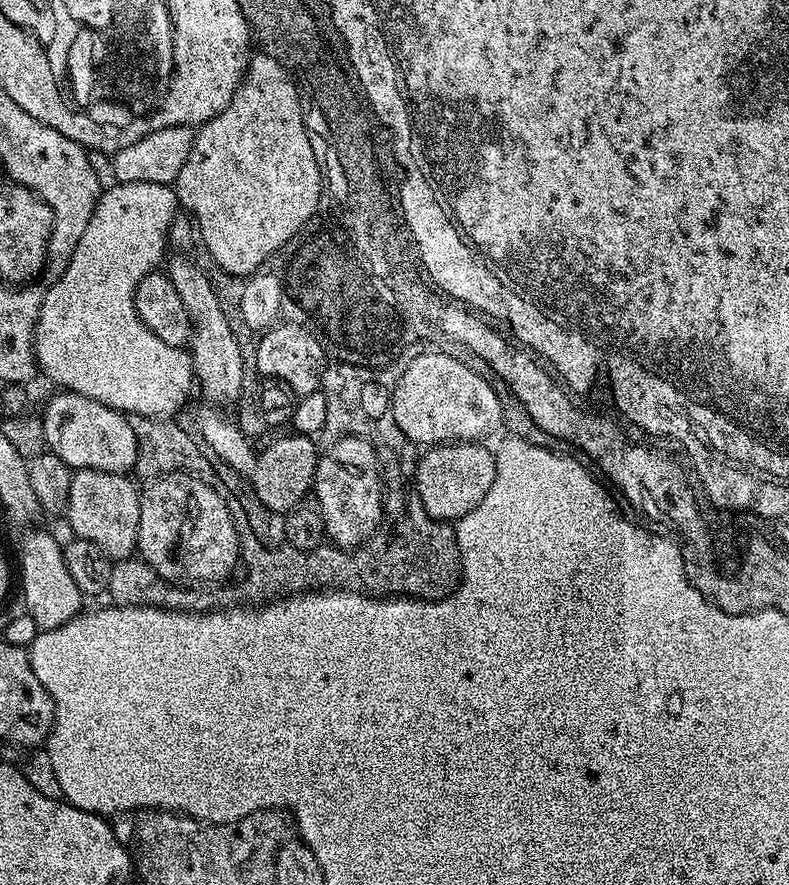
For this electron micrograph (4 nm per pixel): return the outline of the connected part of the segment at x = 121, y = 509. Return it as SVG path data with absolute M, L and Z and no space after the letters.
M80 468L71 473L66 505L71 535L92 543L108 558L131 557L135 553L132 551L136 548L136 535L142 532L142 499L128 478L119 472L103 472L98 468Z

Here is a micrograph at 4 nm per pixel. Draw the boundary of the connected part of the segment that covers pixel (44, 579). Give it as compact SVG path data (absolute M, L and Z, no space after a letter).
M28 530L23 535L28 539L28 544L24 544L24 580L28 580L28 587L22 591L25 604L23 607L34 614L36 620L40 620L40 630L58 628L61 624L67 624L81 611L81 590L78 585L72 588L75 580L74 578L68 580L71 572L64 559L65 549L62 547L56 552L62 544L52 544L53 533L51 531Z

